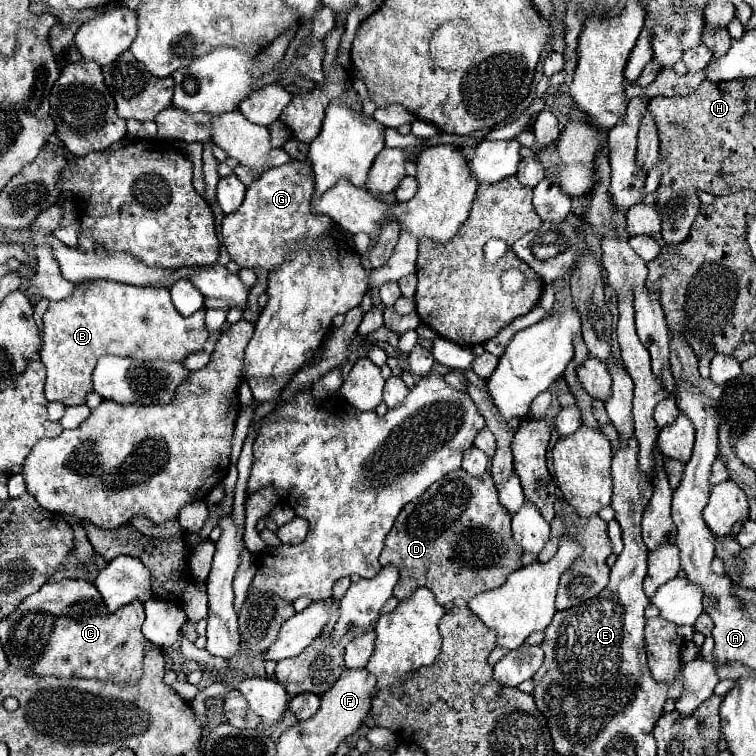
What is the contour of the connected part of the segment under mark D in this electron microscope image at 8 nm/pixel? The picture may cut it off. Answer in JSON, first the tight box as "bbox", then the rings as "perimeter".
{"bbox":[381,470,523,606],"perimeter":[[[455,470],[401,510],[385,540],[381,564],[399,568],[401,574],[395,588],[399,600],[409,598],[423,586],[445,606],[455,598],[471,600],[479,592],[503,586],[507,576],[523,566],[521,554],[517,544],[513,544],[511,516],[497,500],[491,474],[469,476],[465,470]]]}

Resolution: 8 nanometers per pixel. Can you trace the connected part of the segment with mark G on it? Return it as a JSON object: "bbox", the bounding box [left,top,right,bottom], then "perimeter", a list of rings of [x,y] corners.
{"bbox":[221,162,331,268],"perimeter":[[[289,162],[279,168],[269,168],[255,180],[245,194],[241,208],[223,218],[221,234],[225,248],[243,268],[277,268],[297,244],[313,240],[331,228],[331,218],[311,212],[313,180],[309,176],[309,162]]]}

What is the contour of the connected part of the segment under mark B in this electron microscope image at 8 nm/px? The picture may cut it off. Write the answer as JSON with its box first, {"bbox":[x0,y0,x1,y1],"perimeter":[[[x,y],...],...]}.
{"bbox":[41,282,209,406],"perimeter":[[[81,282],[77,284],[75,292],[61,300],[49,302],[47,312],[43,316],[43,346],[41,346],[41,362],[47,368],[47,382],[45,382],[45,396],[49,402],[61,402],[65,406],[81,406],[89,392],[93,392],[91,372],[95,362],[105,356],[123,356],[135,360],[149,360],[161,358],[165,362],[181,362],[183,350],[203,350],[203,344],[209,336],[203,320],[203,312],[195,316],[183,318],[171,304],[171,296],[167,288],[137,288],[127,284],[113,284],[113,282]]]}

